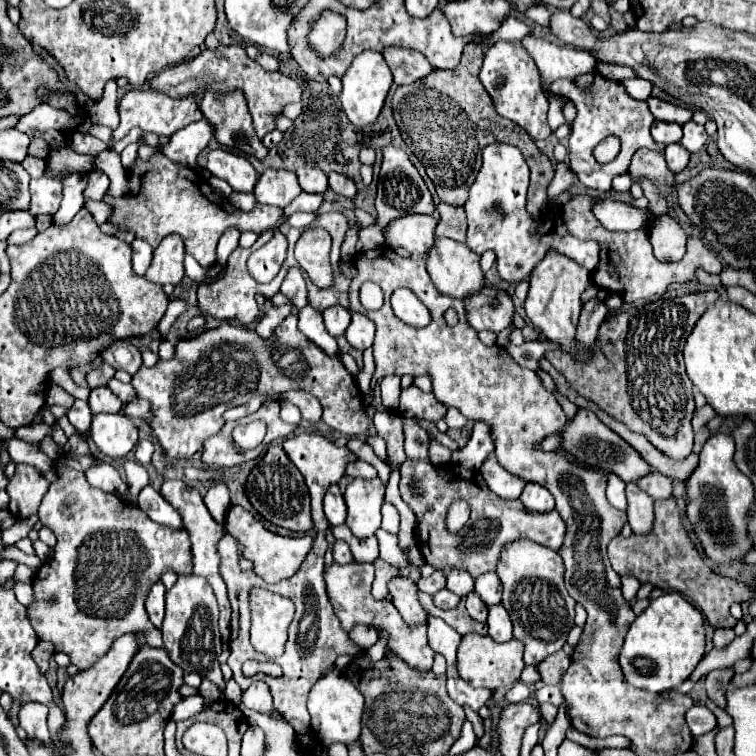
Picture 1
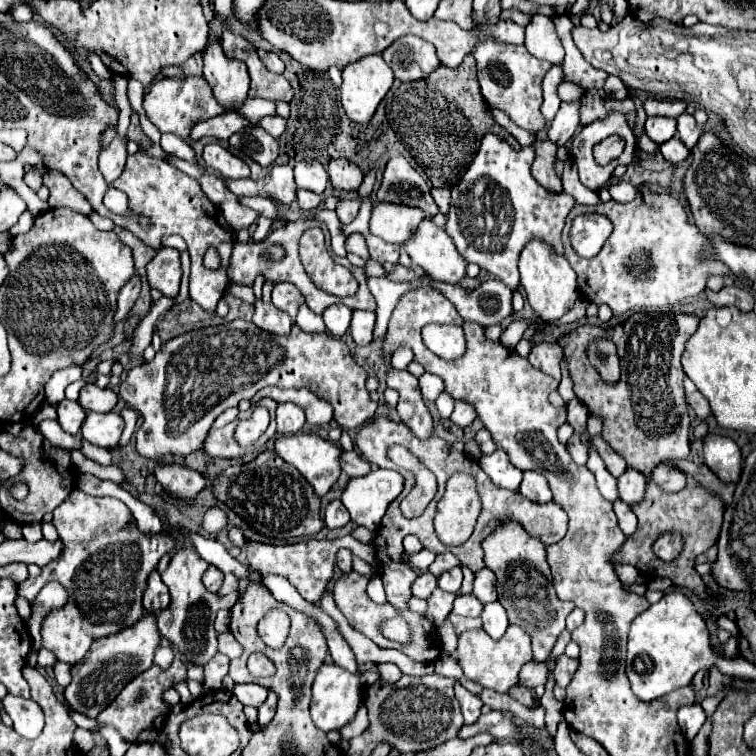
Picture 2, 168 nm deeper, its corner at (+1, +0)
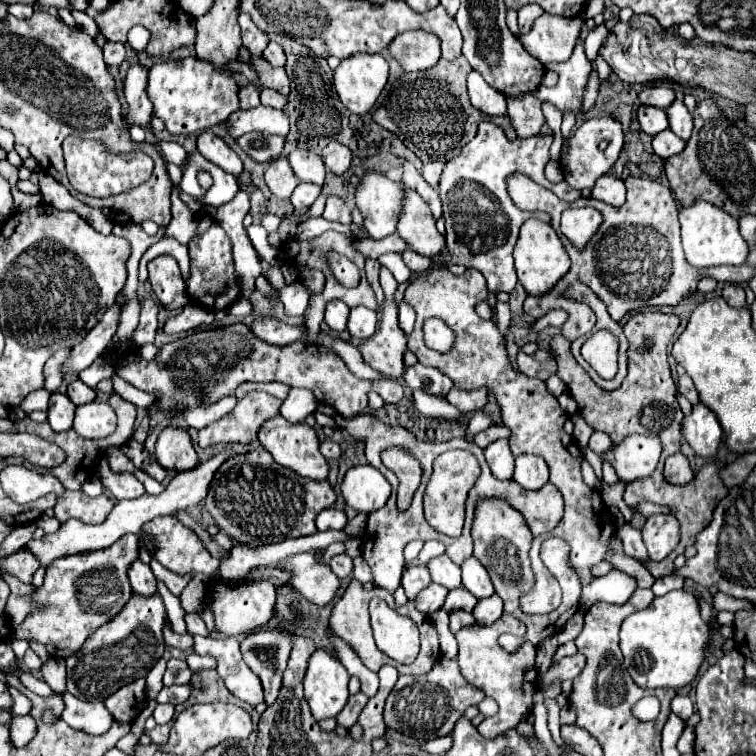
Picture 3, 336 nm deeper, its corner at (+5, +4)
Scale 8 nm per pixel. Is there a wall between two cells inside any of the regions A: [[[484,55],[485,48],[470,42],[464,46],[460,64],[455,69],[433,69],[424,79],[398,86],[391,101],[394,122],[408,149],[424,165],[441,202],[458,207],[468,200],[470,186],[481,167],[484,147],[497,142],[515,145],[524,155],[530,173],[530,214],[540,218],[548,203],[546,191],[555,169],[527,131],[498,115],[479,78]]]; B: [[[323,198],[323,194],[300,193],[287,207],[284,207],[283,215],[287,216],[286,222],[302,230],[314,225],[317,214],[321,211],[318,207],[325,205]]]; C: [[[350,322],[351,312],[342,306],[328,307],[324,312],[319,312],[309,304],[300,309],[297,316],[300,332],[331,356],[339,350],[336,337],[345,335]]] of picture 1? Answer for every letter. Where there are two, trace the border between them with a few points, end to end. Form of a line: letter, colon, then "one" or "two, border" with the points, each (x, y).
A: one
B: two, border (316, 214), (297, 210), (287, 216)
C: two, border (322, 312), (324, 326), (335, 338)

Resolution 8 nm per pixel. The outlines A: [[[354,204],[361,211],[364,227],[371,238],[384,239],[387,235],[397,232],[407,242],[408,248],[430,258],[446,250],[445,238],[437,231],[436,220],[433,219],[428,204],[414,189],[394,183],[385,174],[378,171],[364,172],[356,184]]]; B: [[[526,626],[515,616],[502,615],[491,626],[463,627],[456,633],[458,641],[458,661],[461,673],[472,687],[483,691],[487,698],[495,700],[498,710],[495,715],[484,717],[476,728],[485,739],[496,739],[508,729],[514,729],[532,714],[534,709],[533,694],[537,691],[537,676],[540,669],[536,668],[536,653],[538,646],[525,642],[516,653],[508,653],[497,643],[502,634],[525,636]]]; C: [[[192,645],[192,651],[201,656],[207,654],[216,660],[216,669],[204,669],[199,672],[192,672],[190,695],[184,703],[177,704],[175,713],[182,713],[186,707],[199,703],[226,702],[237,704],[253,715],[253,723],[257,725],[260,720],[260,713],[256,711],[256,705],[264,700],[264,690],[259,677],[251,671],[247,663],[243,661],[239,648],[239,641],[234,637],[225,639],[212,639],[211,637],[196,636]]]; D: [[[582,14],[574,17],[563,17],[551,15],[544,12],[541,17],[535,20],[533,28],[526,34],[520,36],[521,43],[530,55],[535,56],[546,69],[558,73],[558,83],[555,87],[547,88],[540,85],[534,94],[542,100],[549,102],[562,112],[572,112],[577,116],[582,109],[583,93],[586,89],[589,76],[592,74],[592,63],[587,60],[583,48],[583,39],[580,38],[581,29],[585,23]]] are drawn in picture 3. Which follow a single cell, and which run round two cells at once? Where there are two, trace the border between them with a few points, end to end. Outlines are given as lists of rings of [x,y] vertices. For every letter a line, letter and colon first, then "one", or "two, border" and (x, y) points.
A: two, border (403, 187), (400, 214), (395, 225), (396, 231)
B: one
C: two, border (216, 669), (224, 685), (232, 694), (240, 700), (255, 706)
D: two, border (579, 37), (571, 56), (567, 60), (552, 62), (546, 66)

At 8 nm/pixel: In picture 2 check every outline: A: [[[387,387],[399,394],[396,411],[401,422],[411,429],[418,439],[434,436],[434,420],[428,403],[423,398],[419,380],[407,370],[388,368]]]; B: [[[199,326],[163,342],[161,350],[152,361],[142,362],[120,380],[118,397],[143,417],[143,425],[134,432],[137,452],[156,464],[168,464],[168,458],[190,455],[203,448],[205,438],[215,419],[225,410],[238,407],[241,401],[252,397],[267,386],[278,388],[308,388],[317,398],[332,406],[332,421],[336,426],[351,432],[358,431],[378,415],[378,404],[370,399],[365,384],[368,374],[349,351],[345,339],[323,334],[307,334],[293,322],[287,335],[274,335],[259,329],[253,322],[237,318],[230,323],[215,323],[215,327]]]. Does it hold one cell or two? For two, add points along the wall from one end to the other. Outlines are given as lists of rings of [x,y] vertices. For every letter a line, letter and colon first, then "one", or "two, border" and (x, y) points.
A: one
B: one

